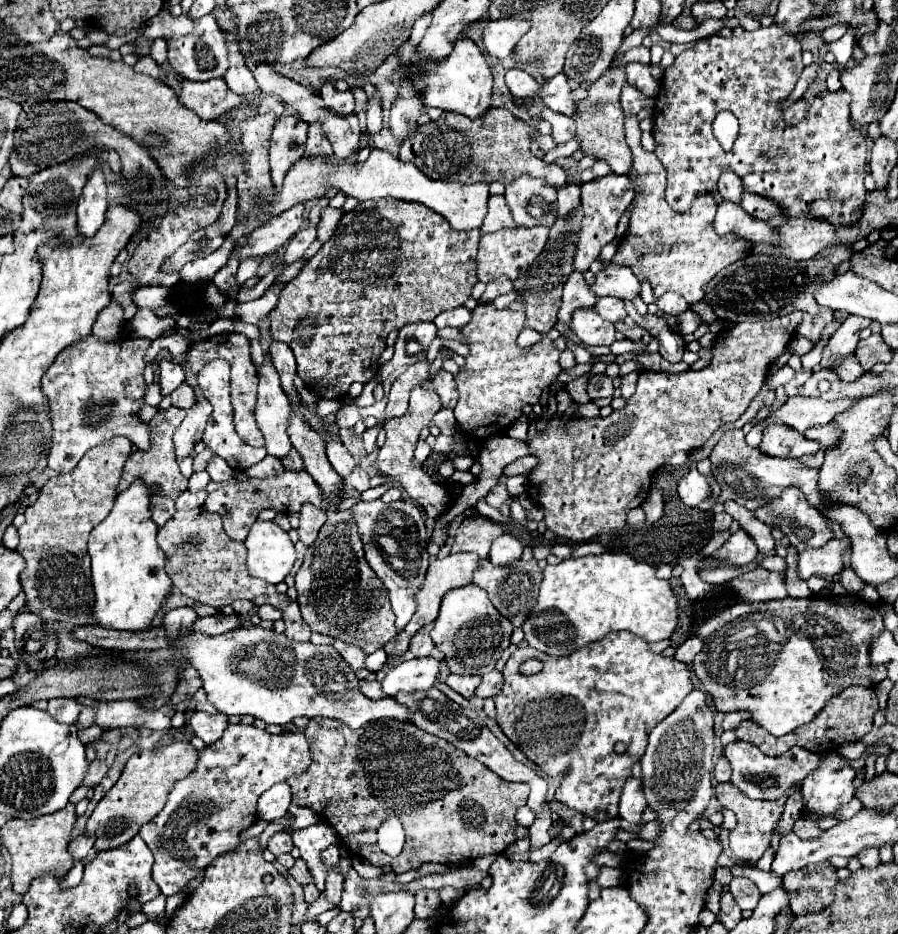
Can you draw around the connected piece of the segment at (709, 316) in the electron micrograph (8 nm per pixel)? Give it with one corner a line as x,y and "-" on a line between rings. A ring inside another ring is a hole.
698,302
696,304
693,304
690,308
699,316
702,316
702,320
704,320
706,324
714,324
714,322
718,320
712,307
705,302

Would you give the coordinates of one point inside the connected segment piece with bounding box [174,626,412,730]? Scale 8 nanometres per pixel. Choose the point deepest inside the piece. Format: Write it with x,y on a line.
257,672

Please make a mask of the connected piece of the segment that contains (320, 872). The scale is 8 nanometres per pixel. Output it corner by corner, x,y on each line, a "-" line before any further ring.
324,822
302,828
302,830
290,830
292,842
294,846
300,850
300,856
306,860
310,874
314,876
316,888
322,892
324,890
324,880
326,880
326,864
320,862
320,852
338,842
338,836
334,834
334,830
330,830
330,826
326,826

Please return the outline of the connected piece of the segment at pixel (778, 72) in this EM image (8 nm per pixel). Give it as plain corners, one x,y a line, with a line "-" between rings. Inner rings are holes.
778,26
758,28
742,36
722,38
718,34
698,40
692,48
676,56
674,64
664,70
660,92
654,104
652,136
656,142
654,154
668,172
666,200
676,212
688,212
696,196
704,196
716,188
722,170
732,170
740,176
746,192
756,192
774,200
784,208
786,216
804,214
808,218
828,220
834,226
848,226
860,218
860,206
866,196
866,138
850,122
850,94
846,90
820,92
814,98
804,122
788,128
782,120
780,102
794,90
796,80
804,68
798,38
790,38
-
720,110
732,112
740,122
740,134
730,152
722,150
712,136
712,120

